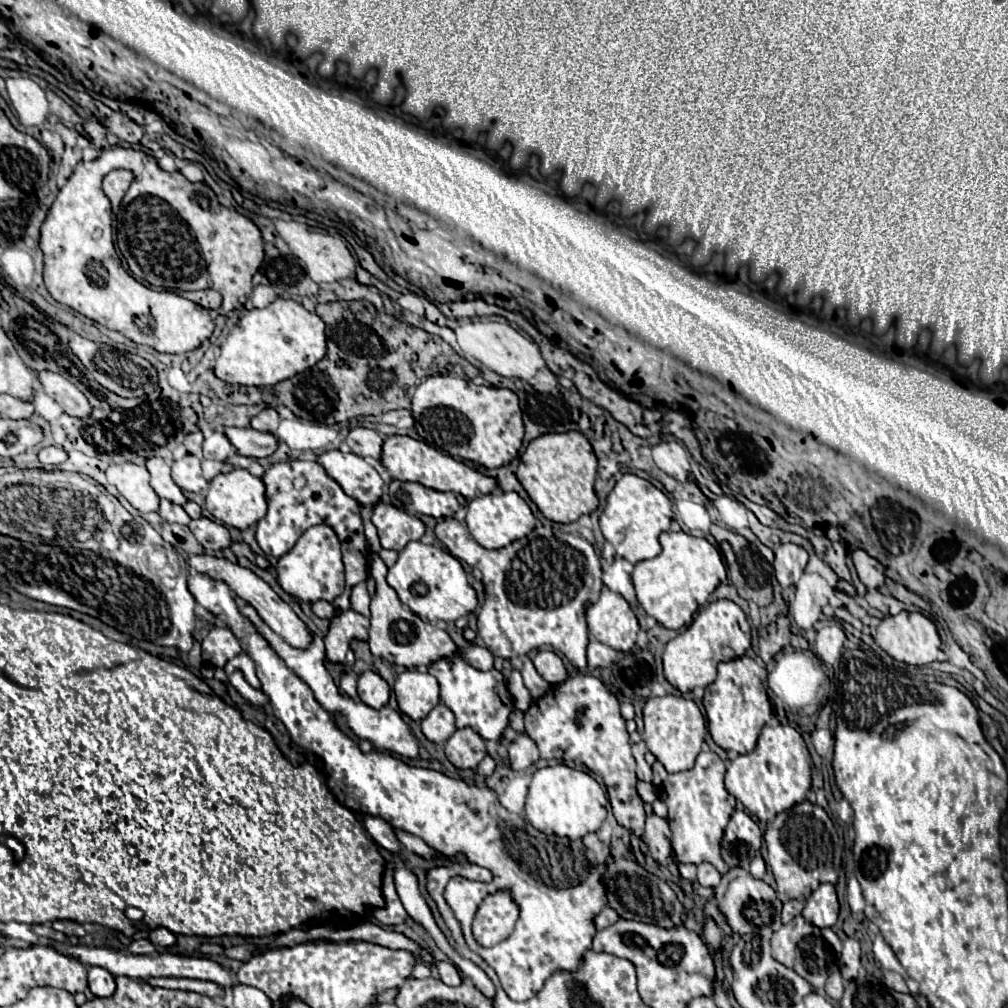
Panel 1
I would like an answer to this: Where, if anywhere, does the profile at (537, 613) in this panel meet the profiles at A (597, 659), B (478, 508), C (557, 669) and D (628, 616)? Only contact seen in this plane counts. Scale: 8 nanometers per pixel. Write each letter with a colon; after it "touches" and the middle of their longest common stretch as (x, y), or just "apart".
A: touches (586, 653)
B: touches (500, 547)
C: touches (553, 651)
D: touches (586, 609)

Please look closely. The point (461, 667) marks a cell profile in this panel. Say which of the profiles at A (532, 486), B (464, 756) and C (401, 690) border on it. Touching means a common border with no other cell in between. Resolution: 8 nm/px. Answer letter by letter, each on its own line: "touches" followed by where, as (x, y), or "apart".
A: apart
B: touches (473, 731)
C: touches (437, 682)

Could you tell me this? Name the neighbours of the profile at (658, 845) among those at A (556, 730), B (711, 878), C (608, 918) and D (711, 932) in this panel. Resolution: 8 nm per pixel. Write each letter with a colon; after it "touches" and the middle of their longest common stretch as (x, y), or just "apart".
A: touches (644, 827)
B: apart
C: apart
D: apart

